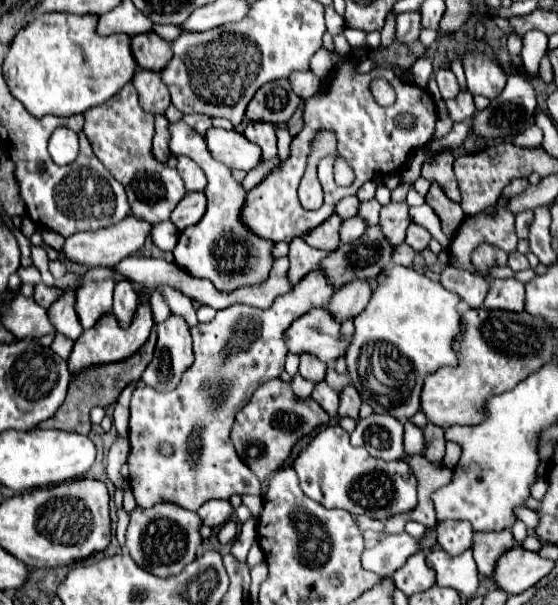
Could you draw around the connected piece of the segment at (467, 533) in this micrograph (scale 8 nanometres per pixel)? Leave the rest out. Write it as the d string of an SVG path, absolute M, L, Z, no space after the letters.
M444 520L436 528L438 544L452 556L462 554L472 546L472 526L464 520Z

